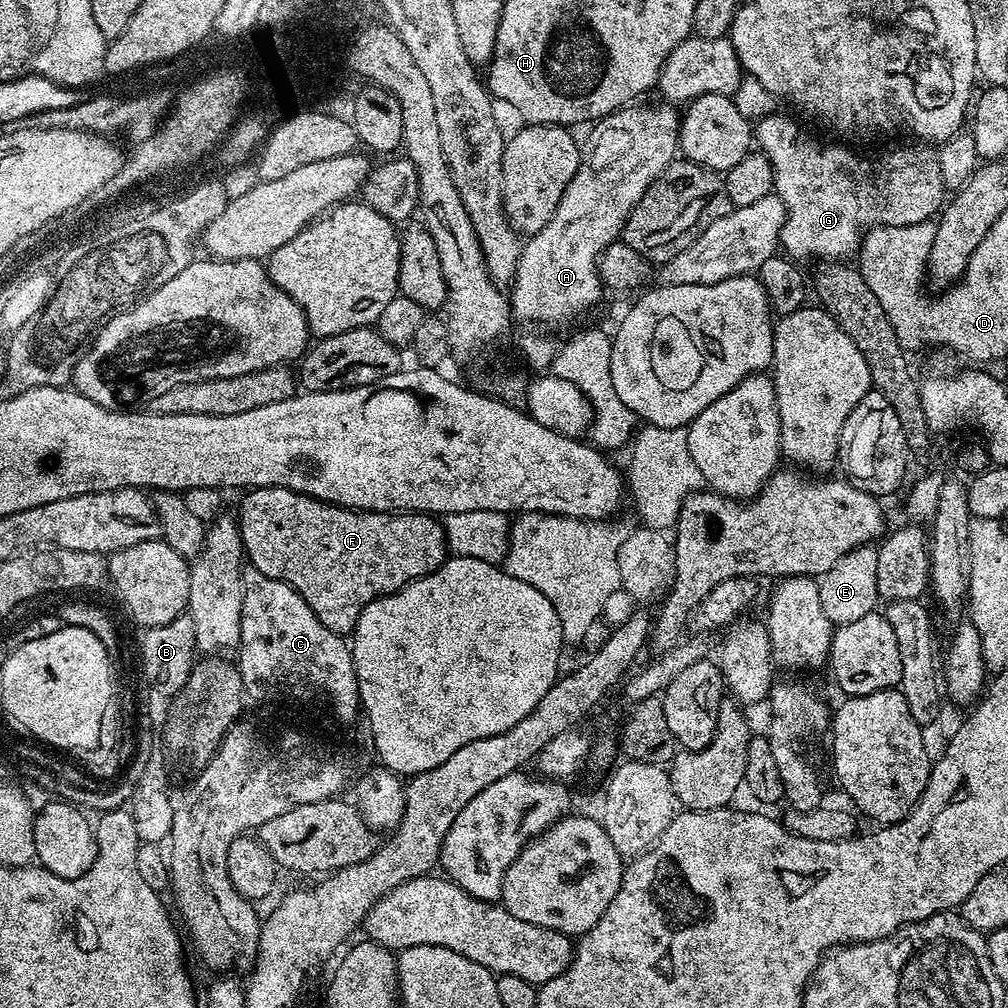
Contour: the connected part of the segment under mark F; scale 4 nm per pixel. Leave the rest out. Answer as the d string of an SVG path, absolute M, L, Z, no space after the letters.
M253 488L245 491L243 496L244 501L240 504L240 512L238 511L238 523L247 563L255 571L290 585L306 602L306 606L310 606L310 610L314 610L318 622L322 622L322 626L326 626L326 630L337 632L342 637L347 637L356 629L358 618L367 604L374 602L380 596L389 596L391 592L397 592L399 588L406 587L409 582L416 580L419 576L430 575L434 569L439 568L444 563L450 552L444 537L443 523L432 514L423 512L366 512L351 508L341 508L339 504L328 504L324 500L316 500L312 496L304 496L301 492L295 492L289 488Z

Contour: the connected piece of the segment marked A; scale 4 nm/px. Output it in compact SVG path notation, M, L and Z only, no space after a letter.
M660 102L657 108L625 106L618 111L595 121L587 129L588 137L580 144L578 170L566 186L550 222L534 235L523 241L520 254L516 257L514 271L510 277L510 289L506 299L513 317L528 324L560 324L572 320L592 308L600 300L602 281L600 278L600 256L611 244L621 239L624 221L632 213L632 207L654 182L656 176L678 156L680 142L681 113L671 103Z

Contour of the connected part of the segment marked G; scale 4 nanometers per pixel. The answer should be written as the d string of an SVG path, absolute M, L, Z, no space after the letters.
M767 114L755 121L754 140L759 151L763 152L770 162L775 195L782 198L788 211L780 231L780 248L793 261L839 261L857 249L861 243L862 230L869 226L900 227L928 222L941 211L946 200L946 189L942 182L940 164L936 161L936 152L928 149L931 147L896 148L893 152L882 153L877 160L863 160L862 157L856 156L854 149L844 145L847 143L823 144L818 137L811 136L804 128L799 128L790 117L774 115Z

